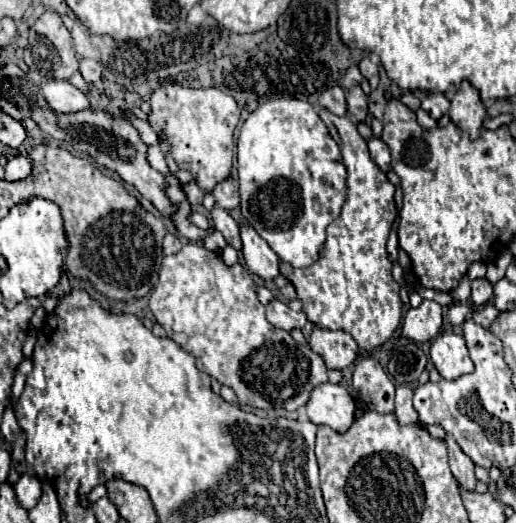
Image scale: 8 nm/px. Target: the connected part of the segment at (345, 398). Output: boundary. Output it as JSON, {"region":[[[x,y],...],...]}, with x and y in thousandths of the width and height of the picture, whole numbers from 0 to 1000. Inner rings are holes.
{"region":[[[622,732],[607,744],[595,771],[595,793],[610,813],[634,813],[653,828],[669,828],[684,813],[692,774],[665,736]]]}

